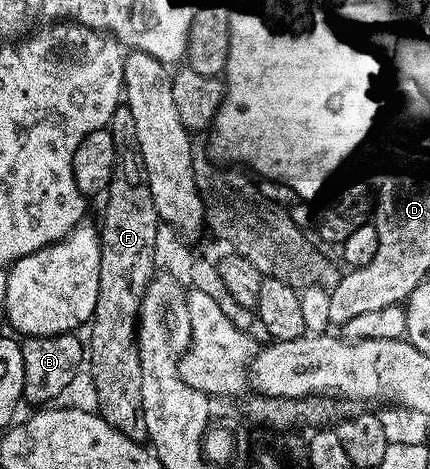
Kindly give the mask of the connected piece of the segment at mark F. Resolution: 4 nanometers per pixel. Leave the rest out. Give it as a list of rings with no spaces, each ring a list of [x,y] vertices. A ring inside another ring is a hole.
[[[122,103],[112,114],[112,121],[107,128],[112,133],[115,144],[116,167],[112,179],[105,192],[103,219],[99,222],[100,230],[100,265],[97,302],[94,313],[90,317],[93,325],[91,336],[91,372],[97,394],[97,413],[115,429],[119,429],[128,439],[142,444],[148,440],[147,423],[143,416],[142,401],[142,367],[135,346],[136,320],[140,314],[142,297],[145,296],[147,285],[156,274],[155,238],[161,224],[161,216],[155,209],[151,195],[151,179],[147,165],[143,165],[142,154],[139,153],[135,137],[135,120],[129,106]]]

